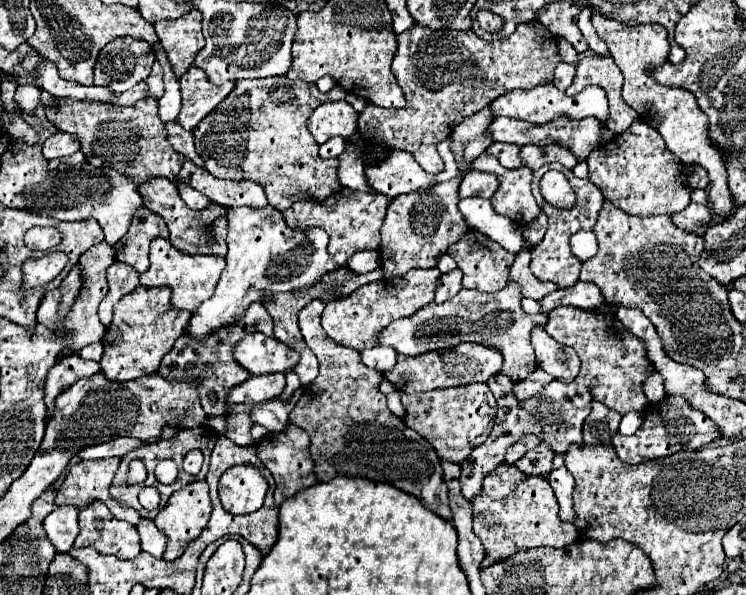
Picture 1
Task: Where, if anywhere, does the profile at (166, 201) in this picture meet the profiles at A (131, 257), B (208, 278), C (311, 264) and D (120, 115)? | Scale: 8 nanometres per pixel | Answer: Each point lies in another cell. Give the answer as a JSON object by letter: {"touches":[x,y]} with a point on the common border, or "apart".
{"A":{"touches":[165,222]},"B":{"touches":[192,253]},"C":{"touches":[226,232]},"D":{"touches":[160,176]}}

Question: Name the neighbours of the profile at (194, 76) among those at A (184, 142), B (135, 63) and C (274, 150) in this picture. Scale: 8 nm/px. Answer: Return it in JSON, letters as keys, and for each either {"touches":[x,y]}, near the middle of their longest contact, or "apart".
{"A":{"touches":[183,127]},"B":"apart","C":{"touches":[216,107]}}

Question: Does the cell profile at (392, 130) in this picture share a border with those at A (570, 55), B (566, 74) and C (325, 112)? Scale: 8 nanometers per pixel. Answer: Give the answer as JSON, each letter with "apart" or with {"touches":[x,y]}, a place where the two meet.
{"A":{"touches":[559,50]},"B":{"touches":[554,70]},"C":{"touches":[357,122]}}

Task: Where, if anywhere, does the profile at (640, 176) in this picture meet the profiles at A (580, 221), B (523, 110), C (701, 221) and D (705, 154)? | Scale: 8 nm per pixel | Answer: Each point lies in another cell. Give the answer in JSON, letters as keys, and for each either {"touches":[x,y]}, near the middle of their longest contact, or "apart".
{"A":{"touches":[598,188]},"B":{"touches":[609,140]},"C":{"touches":[687,204]},"D":{"touches":[662,139]}}

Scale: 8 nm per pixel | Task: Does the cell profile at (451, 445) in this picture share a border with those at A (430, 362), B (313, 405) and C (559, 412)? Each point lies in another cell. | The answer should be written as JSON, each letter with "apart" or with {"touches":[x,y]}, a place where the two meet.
{"A":{"touches":[444,386]},"B":{"touches":[422,437]},"C":{"touches":[492,423]}}

